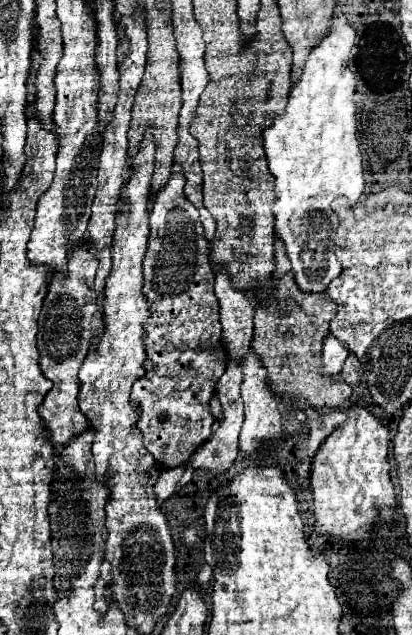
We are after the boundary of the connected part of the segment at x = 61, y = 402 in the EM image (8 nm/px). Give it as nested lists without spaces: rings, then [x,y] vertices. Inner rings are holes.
[[[79,246],[75,254],[71,254],[71,266],[67,270],[67,278],[49,284],[49,294],[43,302],[43,310],[39,316],[39,332],[37,332],[37,348],[41,354],[41,372],[47,380],[53,382],[53,388],[45,396],[45,402],[39,406],[39,416],[47,426],[53,444],[53,452],[59,454],[63,446],[69,444],[71,438],[79,436],[89,428],[87,418],[81,414],[77,404],[79,394],[79,378],[77,372],[91,348],[91,338],[101,330],[103,318],[99,314],[99,304],[93,290],[97,262],[87,246]]]

